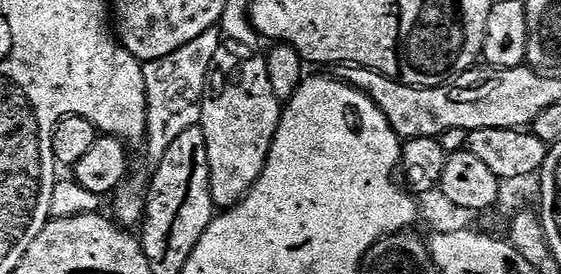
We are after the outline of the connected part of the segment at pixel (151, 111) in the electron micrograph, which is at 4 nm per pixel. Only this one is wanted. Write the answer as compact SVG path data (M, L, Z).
M219 26L211 27L174 53L149 58L143 65L143 80L147 93L147 129L144 153L145 174L152 176L166 157L166 150L186 129L197 126L201 117L200 102L203 99L209 65L221 42Z

